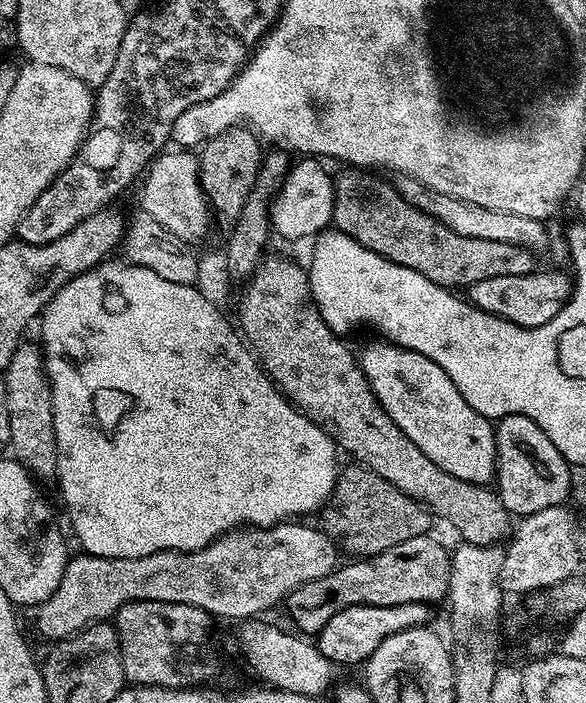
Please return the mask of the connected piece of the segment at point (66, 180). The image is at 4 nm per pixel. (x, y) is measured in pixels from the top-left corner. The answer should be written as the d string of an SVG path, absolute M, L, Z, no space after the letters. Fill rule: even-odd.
M72 159L46 186L37 201L22 214L22 218L15 228L15 235L24 244L54 242L58 238L62 238L62 234L74 230L74 226L78 226L78 222L90 218L90 214L109 207L113 203L111 200L124 191L122 181L119 184L98 182L98 172L95 167L84 170L84 165Z

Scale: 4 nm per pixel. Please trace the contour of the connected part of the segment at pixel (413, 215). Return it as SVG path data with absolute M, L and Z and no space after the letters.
M344 170L334 180L332 193L332 219L335 231L345 232L362 246L366 246L382 258L416 270L422 278L430 278L430 282L440 284L449 290L464 290L474 282L482 282L482 278L497 278L499 275L526 275L533 271L533 253L518 245L507 244L502 241L490 241L485 238L468 238L456 234L442 222L428 216L412 204L409 204L395 187L390 188L380 180L367 176L364 170Z

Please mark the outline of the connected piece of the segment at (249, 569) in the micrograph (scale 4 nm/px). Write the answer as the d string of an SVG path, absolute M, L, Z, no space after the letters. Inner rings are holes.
M281 522L272 525L271 528L258 528L255 526L241 526L233 528L230 532L225 532L223 536L219 536L217 540L211 540L205 548L199 548L193 552L155 552L154 554L146 554L146 558L102 558L101 556L90 556L87 554L73 555L69 559L66 570L62 570L62 582L58 582L58 590L54 590L54 594L50 594L50 598L46 598L43 604L35 609L36 612L36 632L40 636L45 636L48 642L57 640L65 640L68 636L72 636L76 632L88 627L89 624L107 621L109 618L115 617L117 610L124 604L129 604L135 600L153 600L154 602L174 602L175 604L185 604L186 606L194 606L206 610L209 616L219 618L225 616L228 620L236 620L235 622L243 622L249 618L259 617L264 614L267 608L272 608L276 603L287 601L288 596L296 588L301 588L306 582L322 578L326 574L330 574L338 566L336 560L336 548L332 545L333 537L327 531L315 532L312 528L307 528L304 522Z

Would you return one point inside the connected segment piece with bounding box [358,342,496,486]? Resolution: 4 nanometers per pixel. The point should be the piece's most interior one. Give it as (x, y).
(415, 393)

